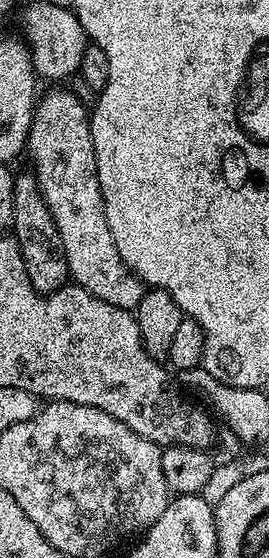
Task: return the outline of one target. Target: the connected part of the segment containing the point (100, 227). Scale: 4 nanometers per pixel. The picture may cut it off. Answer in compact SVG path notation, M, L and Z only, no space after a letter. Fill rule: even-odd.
M51 90L36 101L35 119L31 122L25 154L31 157L30 169L45 196L45 204L49 204L49 212L53 212L74 285L105 300L105 304L134 311L145 287L143 281L127 269L117 252L117 244L113 244L113 232L109 232L109 220L105 220L97 180L91 115L73 91Z

